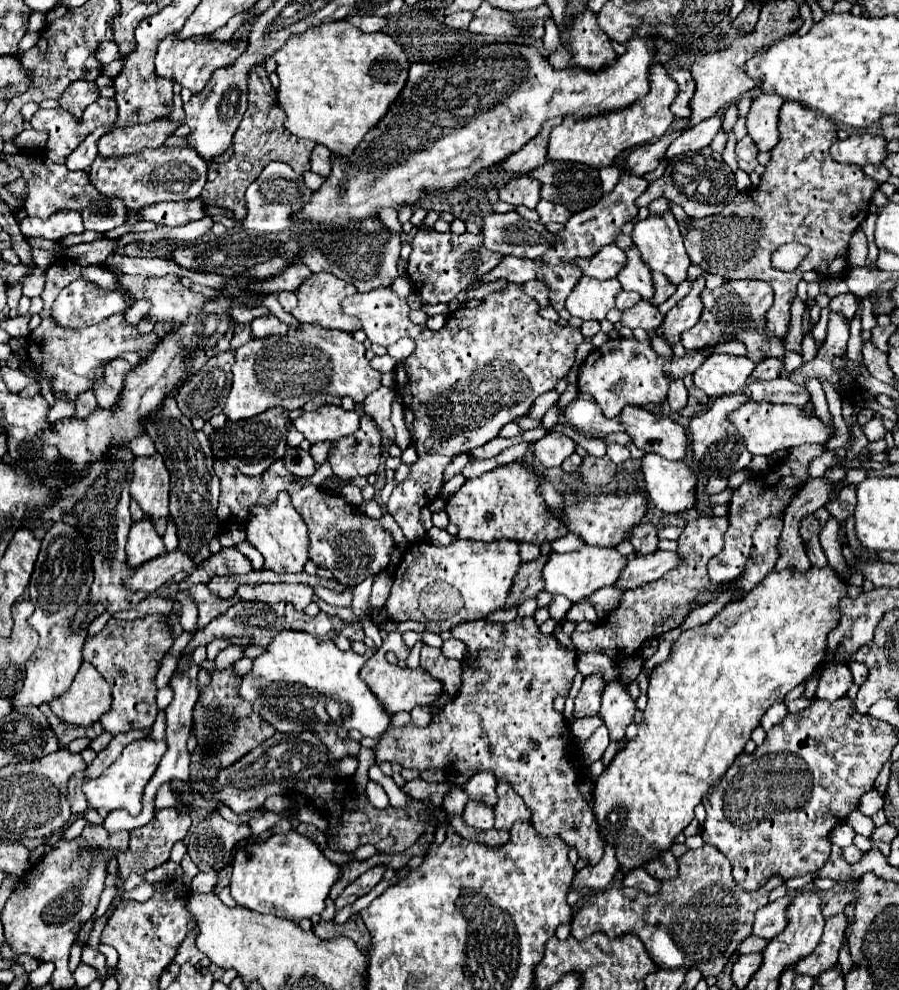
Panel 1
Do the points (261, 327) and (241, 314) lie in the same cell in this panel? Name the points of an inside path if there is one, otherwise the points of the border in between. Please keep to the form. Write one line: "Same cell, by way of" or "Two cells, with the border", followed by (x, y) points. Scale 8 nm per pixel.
Two cells, with the border (251, 325), (252, 321), (254, 321), (256, 317), (266, 317), (266, 315), (271, 314)

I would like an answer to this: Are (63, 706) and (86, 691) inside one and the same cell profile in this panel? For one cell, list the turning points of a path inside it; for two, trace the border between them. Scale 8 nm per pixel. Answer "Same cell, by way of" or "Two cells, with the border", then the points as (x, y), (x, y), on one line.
Same cell, by way of (74, 701)

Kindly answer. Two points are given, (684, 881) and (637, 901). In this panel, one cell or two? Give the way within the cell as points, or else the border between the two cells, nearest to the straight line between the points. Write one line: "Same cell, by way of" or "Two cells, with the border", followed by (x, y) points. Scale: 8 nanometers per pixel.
Same cell, by way of (649, 901)

